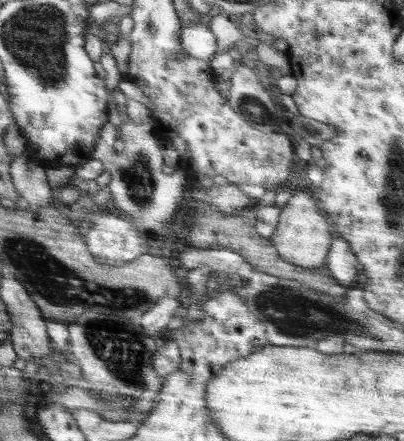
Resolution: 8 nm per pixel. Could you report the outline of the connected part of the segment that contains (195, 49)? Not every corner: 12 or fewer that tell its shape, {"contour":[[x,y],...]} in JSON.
{"contour":[[208,19],[180,23],[183,52],[209,61],[216,54],[216,37]]}

